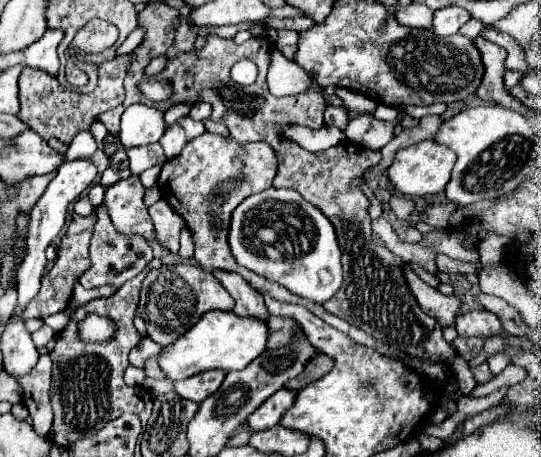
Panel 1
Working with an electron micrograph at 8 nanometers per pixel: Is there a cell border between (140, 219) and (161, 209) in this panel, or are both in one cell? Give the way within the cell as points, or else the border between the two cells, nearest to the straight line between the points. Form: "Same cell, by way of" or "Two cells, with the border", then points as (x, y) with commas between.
Two cells, with the border (148, 208), (148, 212), (153, 220), (156, 240), (171, 253)

